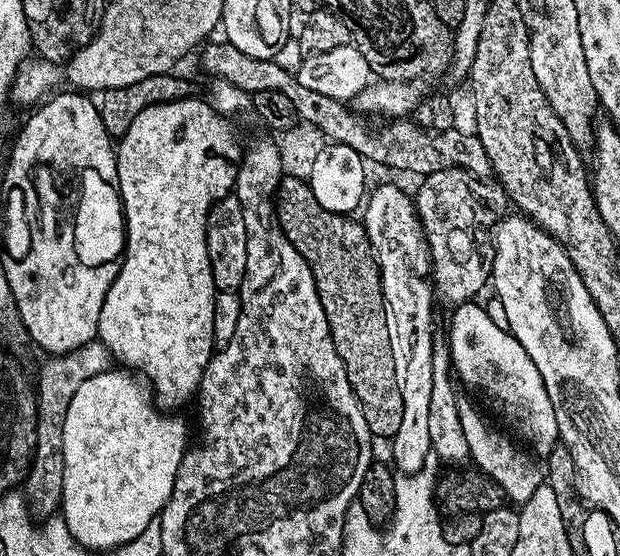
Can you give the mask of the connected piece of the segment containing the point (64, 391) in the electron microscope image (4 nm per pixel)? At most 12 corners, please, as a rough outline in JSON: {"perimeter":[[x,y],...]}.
{"perimeter":[[94,340],[35,374],[37,448],[23,494],[34,515],[58,513],[63,416],[83,380],[110,369]]}

